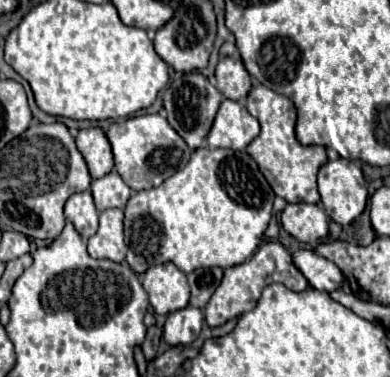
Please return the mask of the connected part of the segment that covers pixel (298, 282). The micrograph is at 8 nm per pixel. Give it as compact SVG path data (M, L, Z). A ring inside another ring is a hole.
M266 241L250 257L250 261L244 261L240 265L224 269L222 283L218 285L218 289L210 297L208 305L204 307L206 323L210 327L218 327L218 325L226 323L228 319L238 317L242 311L254 309L254 305L256 305L258 297L260 297L262 287L266 287L270 283L284 283L292 291L304 291L306 289L306 277L296 269L296 265L292 263L292 253L280 241Z

